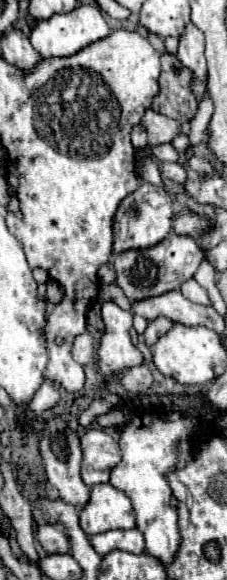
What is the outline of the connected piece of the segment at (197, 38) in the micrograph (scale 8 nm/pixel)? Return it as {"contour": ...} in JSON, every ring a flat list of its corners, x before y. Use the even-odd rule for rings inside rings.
{"contour":[[193,21,187,23,185,33,181,35,181,43,179,43,179,51,177,57,181,59,181,63,185,67,189,67,195,73,195,95,201,101,203,93,205,93,205,77,207,77,207,63,205,63,205,35,201,33,201,29,197,29,197,25,193,25]]}

